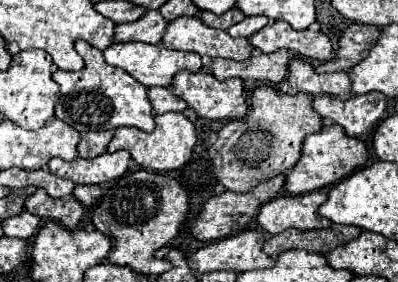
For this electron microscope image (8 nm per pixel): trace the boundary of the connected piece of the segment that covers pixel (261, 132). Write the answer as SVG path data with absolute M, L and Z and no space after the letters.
M263 84L259 88L255 88L255 120L247 118L249 128L245 130L219 130L219 138L217 142L209 148L209 156L213 162L213 172L217 176L217 180L233 192L247 192L253 190L257 184L261 184L266 180L271 179L277 174L283 174L285 170L291 170L297 160L301 158L301 146L305 136L319 132L323 128L323 118L315 112L313 108L313 96L299 92L295 96L291 94L281 94L277 88Z

